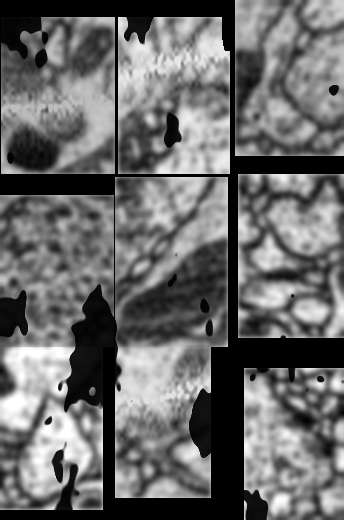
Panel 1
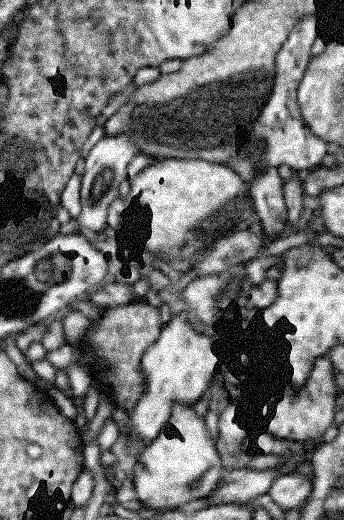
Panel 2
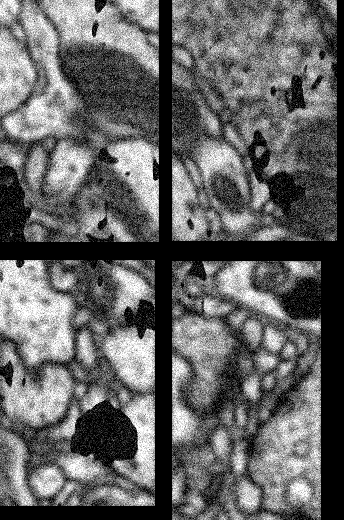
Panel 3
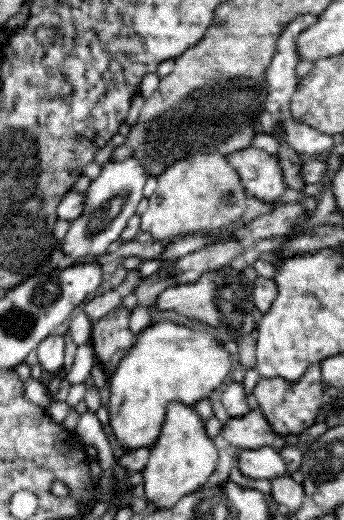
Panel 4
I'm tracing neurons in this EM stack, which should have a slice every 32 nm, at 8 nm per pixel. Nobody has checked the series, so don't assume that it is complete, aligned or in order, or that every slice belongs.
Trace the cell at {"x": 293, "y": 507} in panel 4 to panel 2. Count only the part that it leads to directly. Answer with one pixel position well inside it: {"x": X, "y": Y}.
{"x": 291, "y": 491}

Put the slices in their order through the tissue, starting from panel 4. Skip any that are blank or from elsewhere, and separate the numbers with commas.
4, 1, 3, 2

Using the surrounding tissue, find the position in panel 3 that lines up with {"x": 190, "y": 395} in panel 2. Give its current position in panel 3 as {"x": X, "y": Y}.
{"x": 135, "y": 382}

